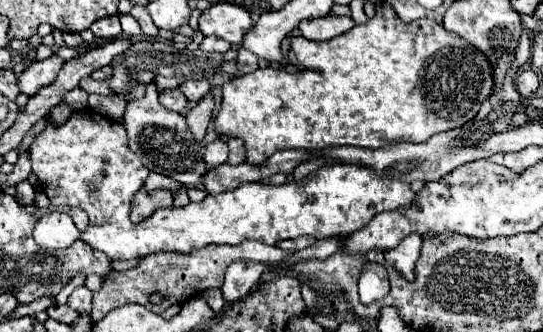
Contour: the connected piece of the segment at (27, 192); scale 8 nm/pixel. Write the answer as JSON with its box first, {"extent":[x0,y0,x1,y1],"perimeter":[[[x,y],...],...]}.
{"extent":[16,181,34,205],"perimeter":[[[20,181],[16,185],[16,201],[26,203],[26,205],[34,203],[34,187],[28,181]]]}

